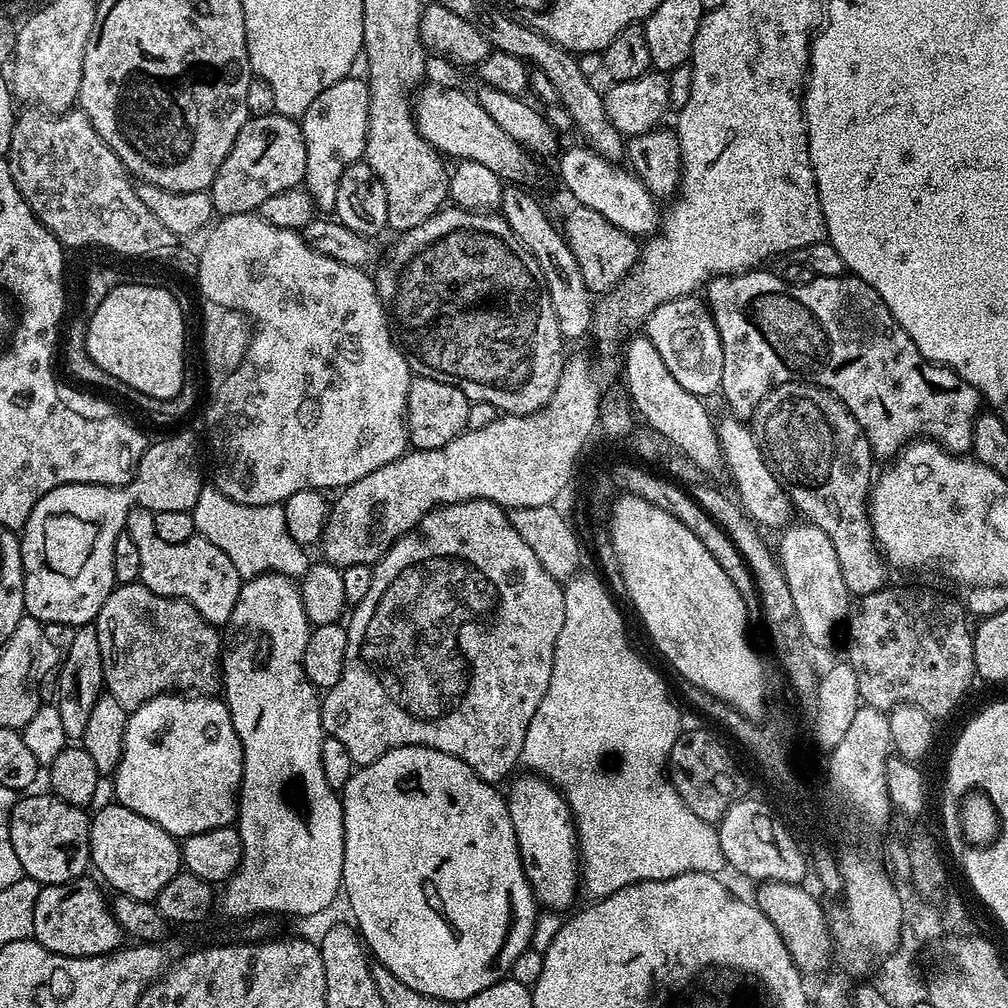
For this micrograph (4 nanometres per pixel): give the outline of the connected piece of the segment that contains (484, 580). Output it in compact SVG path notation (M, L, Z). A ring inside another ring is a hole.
M463 500L457 504L442 504L439 508L427 512L415 530L399 536L390 546L388 553L372 568L370 590L366 593L366 598L362 598L362 602L358 602L351 609L346 620L348 641L342 678L334 687L323 693L320 702L324 731L327 735L338 738L338 742L342 742L346 750L350 750L350 758L356 766L374 762L382 758L382 754L395 748L426 746L460 757L466 762L466 766L474 769L487 784L499 785L500 780L507 781L513 775L512 767L520 764L522 742L526 742L530 718L534 718L538 702L546 698L554 666L554 650L558 634L562 634L562 622L566 622L566 602L561 581L552 578L542 568L537 555L518 531L514 530L509 513L505 509L489 500Z

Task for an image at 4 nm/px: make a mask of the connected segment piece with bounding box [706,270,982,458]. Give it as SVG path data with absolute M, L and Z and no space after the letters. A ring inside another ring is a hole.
M753 270L734 276L716 276L706 285L706 303L718 326L722 342L722 382L719 395L737 420L747 421L777 384L817 384L833 392L854 414L877 457L895 457L904 445L917 439L935 440L946 452L972 451L972 421L982 408L980 392L957 372L927 360L914 346L910 334L890 314L886 302L857 276L817 276L800 284L787 284L772 272Z

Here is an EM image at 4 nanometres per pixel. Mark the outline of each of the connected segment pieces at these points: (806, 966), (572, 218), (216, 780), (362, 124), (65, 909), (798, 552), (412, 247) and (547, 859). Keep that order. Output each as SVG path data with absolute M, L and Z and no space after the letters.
M761 881L755 888L754 903L771 921L783 938L784 945L801 973L810 975L822 971L832 955L831 929L819 902L801 885Z
M572 206L564 220L564 228L562 224L562 235L574 254L574 262L578 264L589 293L592 294L603 294L608 289L615 288L621 280L627 278L640 259L641 245L637 237L614 226L614 222L606 222L606 218L602 218L602 214L598 214L598 210L593 208Z
M165 694L163 696L152 696L144 704L131 709L126 734L122 742L122 758L118 762L114 779L116 779L115 803L126 806L134 810L134 814L142 814L142 818L150 818L162 830L177 838L202 834L206 830L218 830L227 828L237 819L238 801L240 798L240 783L244 773L244 755L238 734L234 730L234 722L230 718L230 710L223 699L217 698L212 694Z
M349 74L344 79L334 82L334 86L322 90L322 94L318 94L314 102L310 102L299 121L306 142L306 174L303 187L308 189L317 209L324 214L331 213L334 209L335 199L338 198L339 179L342 178L345 165L364 160L368 137L368 81L364 78L355 80L354 77L355 75Z
M81 878L65 884L46 884L41 887L34 905L33 937L48 952L59 956L101 956L103 952L115 952L122 944L122 933L112 916L109 901L100 893L101 885L95 879Z
M799 523L787 525L781 531L776 557L790 589L805 641L811 647L826 648L833 642L838 626L847 619L850 593L842 581L841 567L830 538L813 524Z
M445 206L430 218L426 218L426 222L399 233L395 239L392 249L388 252L388 257L384 260L384 265L374 272L374 279L376 292L394 325L394 339L402 349L413 373L416 376L430 374L438 382L455 384L462 390L462 394L468 396L469 401L490 402L490 406L494 406L504 414L525 416L548 404L558 386L558 378L562 378L562 370L566 363L566 355L564 356L566 341L564 335L560 333L558 318L554 314L554 306L550 302L550 294L547 286L544 285L544 275L540 273L538 262L528 253L526 246L522 246L522 242L516 237L514 230L510 230L504 217L492 210L472 211L455 206Z
M535 774L524 775L528 776L517 775L511 781L512 789L506 792L524 873L532 893L545 909L568 908L576 892L578 896L578 849L572 812L559 788Z

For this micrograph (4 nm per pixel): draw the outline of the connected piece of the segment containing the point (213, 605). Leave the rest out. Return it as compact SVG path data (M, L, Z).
M134 507L128 511L124 527L134 538L138 546L138 555L142 562L139 583L154 594L178 598L190 602L194 610L206 622L217 626L227 625L230 614L234 614L234 602L238 594L242 577L234 570L234 562L214 546L205 536L199 534L186 538L186 542L162 542L154 530L154 518L148 508Z

